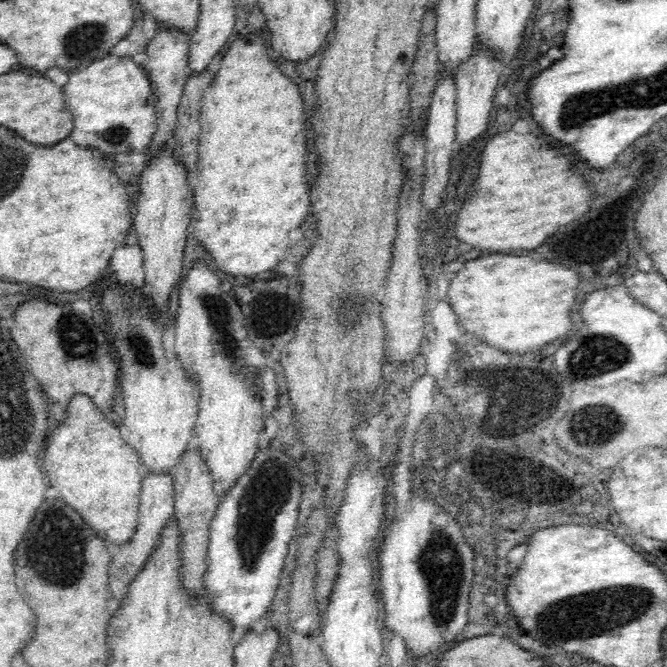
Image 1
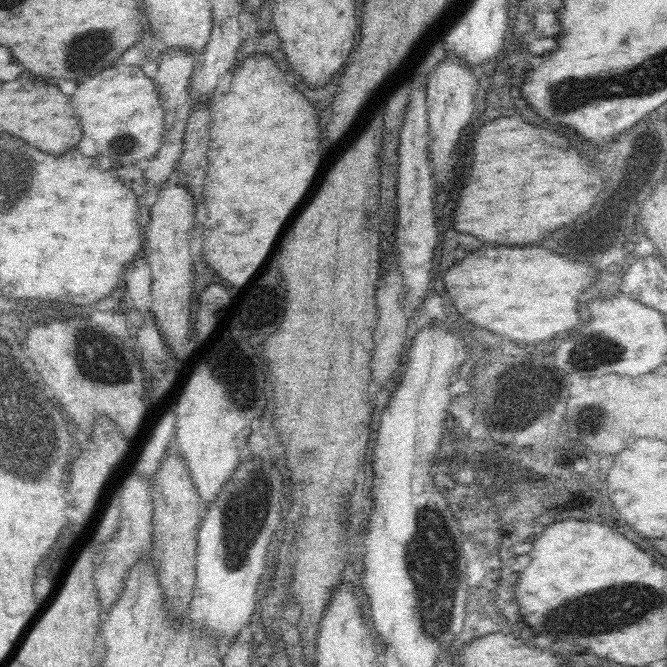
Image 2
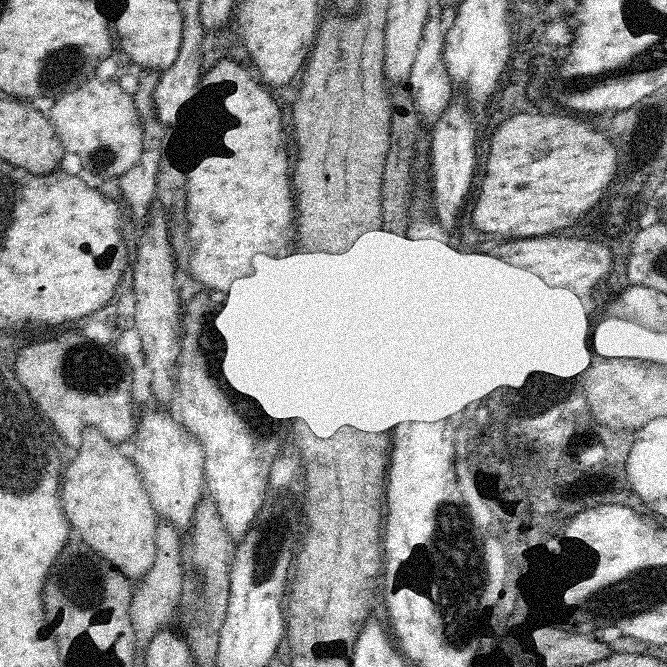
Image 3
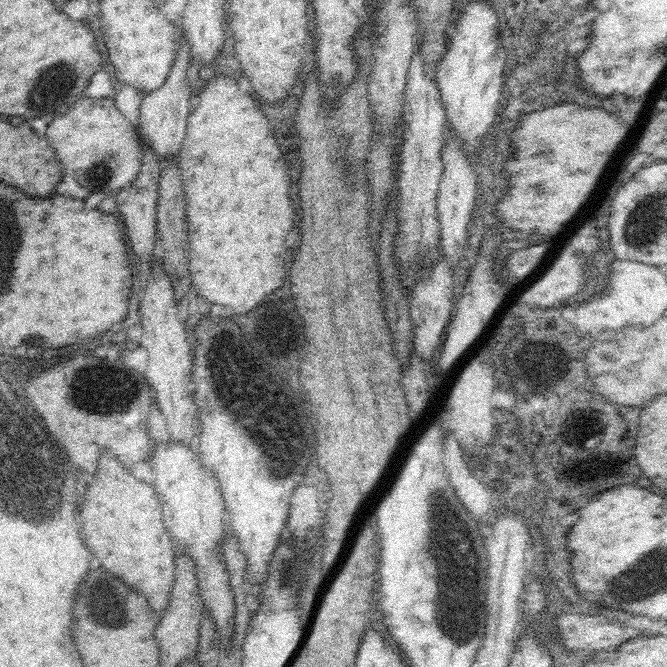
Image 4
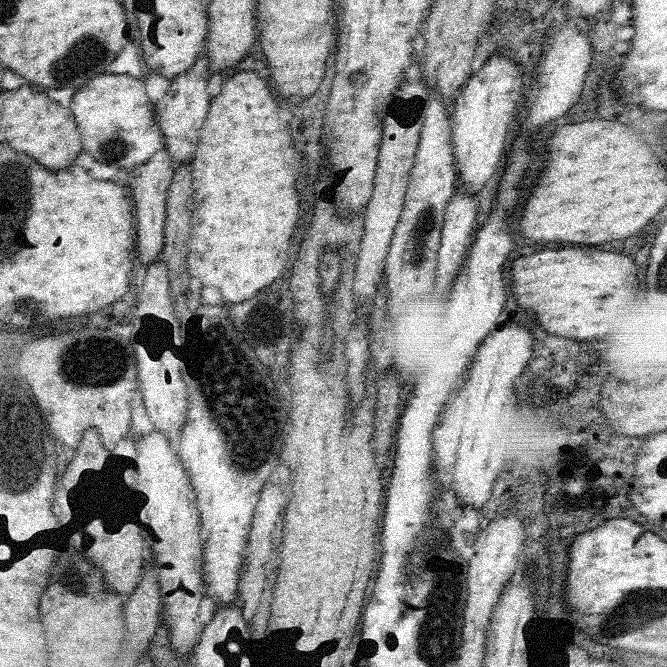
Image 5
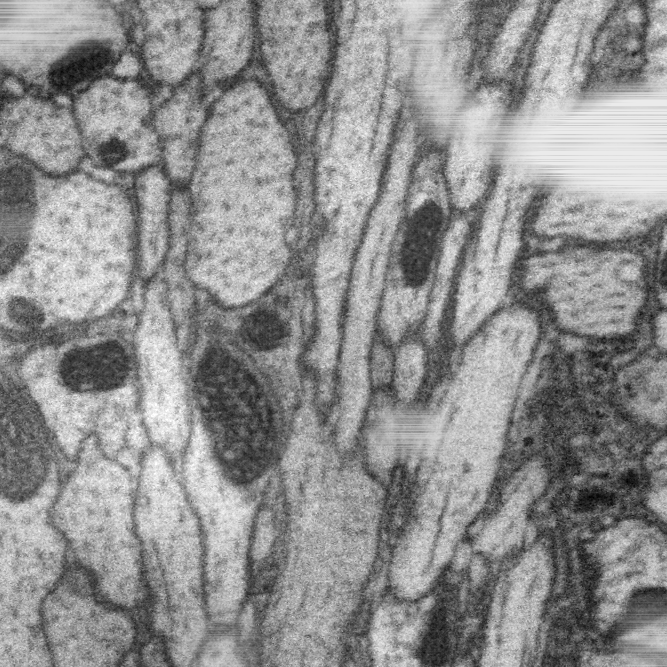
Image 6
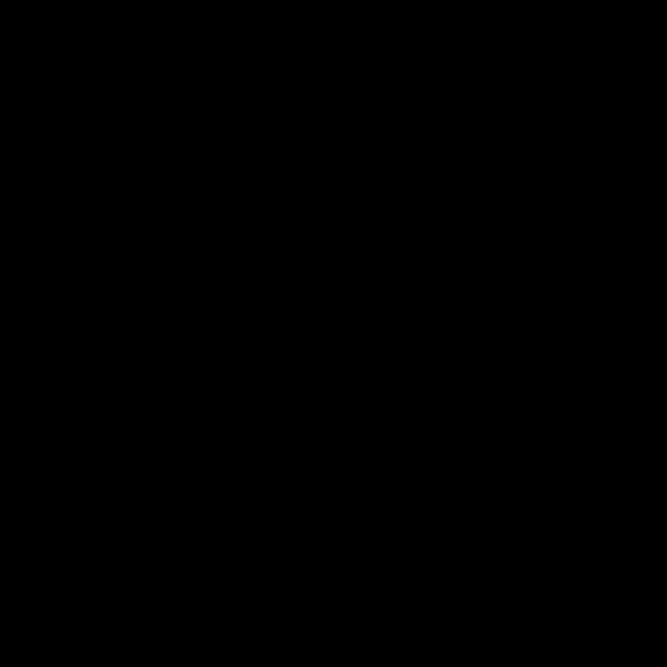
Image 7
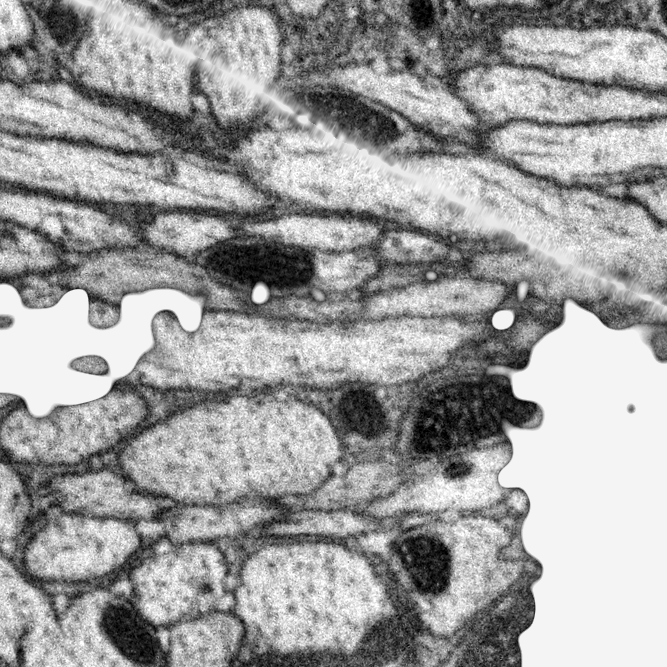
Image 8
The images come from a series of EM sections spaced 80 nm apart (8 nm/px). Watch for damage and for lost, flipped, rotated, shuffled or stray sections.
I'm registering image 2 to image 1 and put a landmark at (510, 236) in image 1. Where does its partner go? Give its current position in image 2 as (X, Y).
(499, 229)

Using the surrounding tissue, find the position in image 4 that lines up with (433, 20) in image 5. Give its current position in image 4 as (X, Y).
(403, 15)

